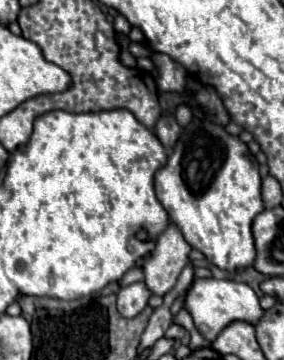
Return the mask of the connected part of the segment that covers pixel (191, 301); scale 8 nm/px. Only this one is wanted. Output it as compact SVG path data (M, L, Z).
M204 278L204 280L194 280L194 286L188 290L186 294L186 302L184 306L190 310L194 324L198 328L198 332L212 344L218 334L232 322L242 320L248 322L252 326L256 326L260 322L260 318L264 316L264 310L260 306L260 300L256 296L256 292L242 282L234 282L234 280L216 280L216 278Z

